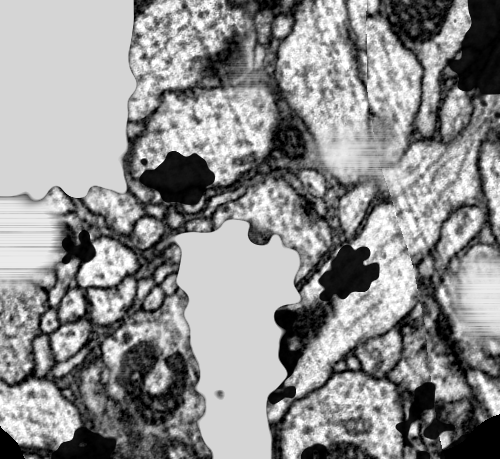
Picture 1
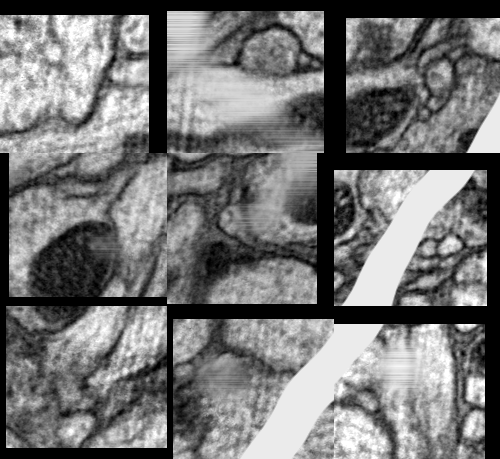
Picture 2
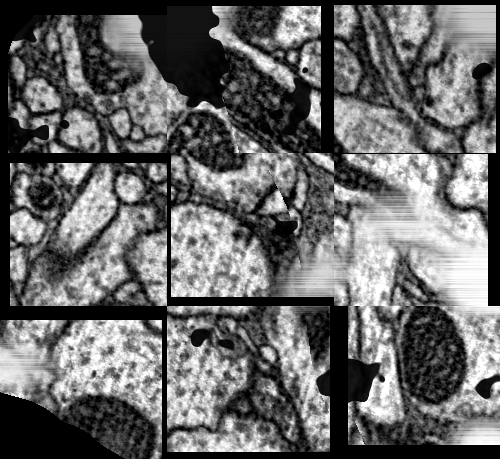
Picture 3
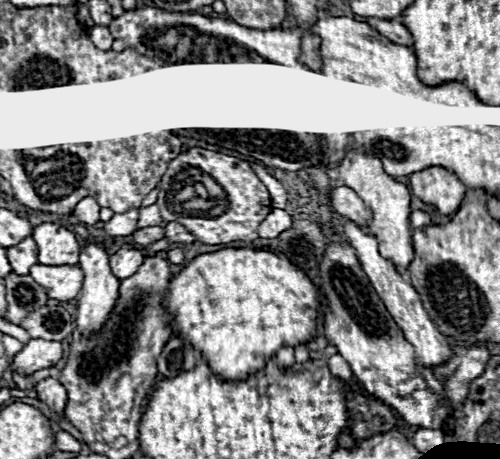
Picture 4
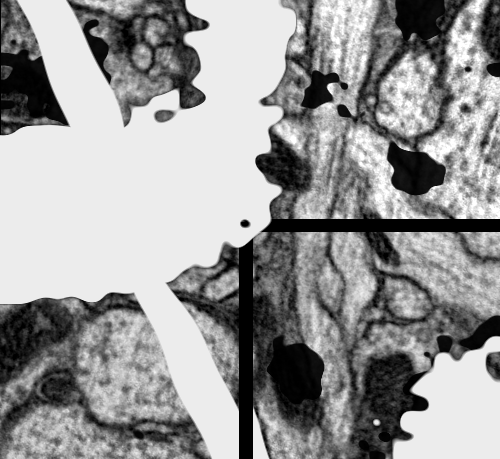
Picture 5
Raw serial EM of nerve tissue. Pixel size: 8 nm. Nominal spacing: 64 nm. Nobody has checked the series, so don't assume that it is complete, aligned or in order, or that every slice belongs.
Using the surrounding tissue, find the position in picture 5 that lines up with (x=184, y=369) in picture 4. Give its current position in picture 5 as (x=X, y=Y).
(x=57, y=398)

